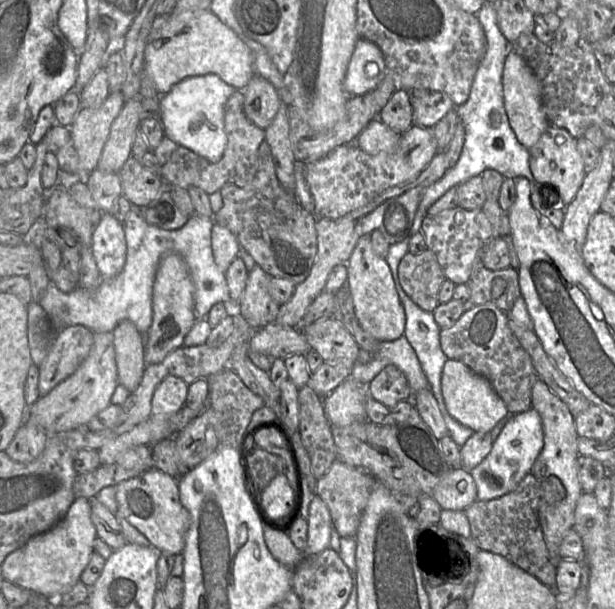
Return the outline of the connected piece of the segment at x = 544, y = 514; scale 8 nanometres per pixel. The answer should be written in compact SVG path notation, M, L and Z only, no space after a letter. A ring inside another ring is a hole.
M540 378L532 387L531 405L541 417L544 432L544 446L531 472L513 491L488 501L476 500L464 513L470 524L470 537L481 550L501 555L555 592L560 545L564 535L573 528L576 504L583 493L578 472L579 435L568 406Z

